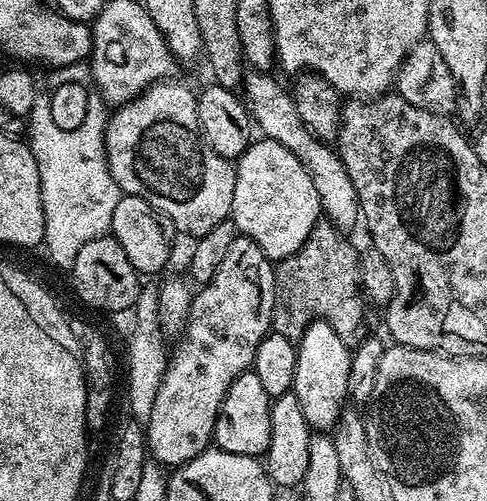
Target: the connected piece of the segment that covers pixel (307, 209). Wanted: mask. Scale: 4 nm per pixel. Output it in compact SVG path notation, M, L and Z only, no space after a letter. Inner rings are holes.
M262 137L260 141L254 141L236 159L237 179L231 221L270 260L280 260L291 256L309 239L309 233L323 211L319 192L315 192L315 184L305 165L272 138Z

